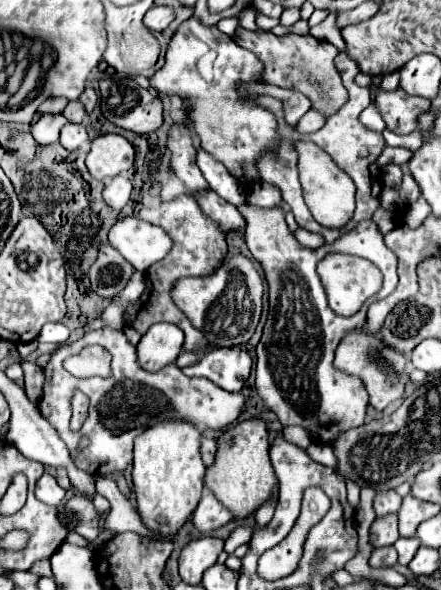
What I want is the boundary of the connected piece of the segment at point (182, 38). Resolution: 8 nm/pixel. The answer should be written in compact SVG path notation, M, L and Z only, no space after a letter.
M197 17L179 25L167 55L169 59L165 65L151 77L151 87L183 97L191 109L189 117L199 135L199 145L215 155L215 159L219 159L241 183L259 181L255 161L263 151L275 149L277 121L263 107L245 103L245 97L235 91L239 81L259 81L263 71L259 59L217 27L203 25Z

